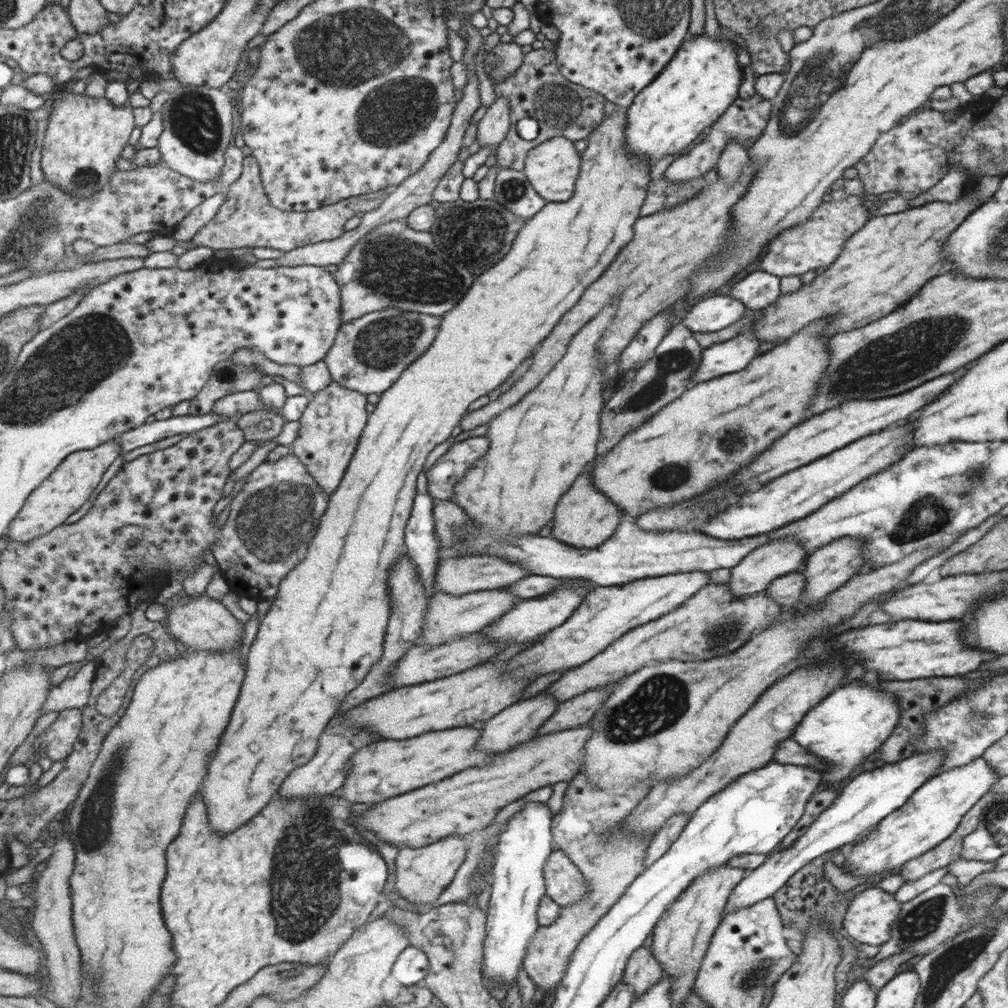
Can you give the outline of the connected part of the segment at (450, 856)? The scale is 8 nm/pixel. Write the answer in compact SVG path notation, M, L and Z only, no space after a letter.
M449 835L424 847L399 848L394 860L396 873L393 892L398 892L399 897L405 898L416 907L419 905L422 908L423 904L427 906L433 902L464 861L467 841L468 839L462 835Z

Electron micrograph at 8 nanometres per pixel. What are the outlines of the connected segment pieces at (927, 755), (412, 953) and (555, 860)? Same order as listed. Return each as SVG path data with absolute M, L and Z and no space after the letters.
M925 751L924 753L911 755L909 758L899 760L899 762L884 764L879 768L864 771L851 779L847 786L843 788L840 796L837 796L835 801L827 807L825 811L818 815L818 818L807 827L807 830L795 840L791 846L781 848L779 852L771 853L771 856L768 856L761 865L745 873L741 882L733 888L725 908L723 912L721 912L721 920L723 919L723 915L727 915L728 912L732 912L732 910L745 908L750 904L755 904L760 900L771 897L778 888L783 886L787 878L789 878L794 872L797 872L797 870L799 870L799 868L805 863L809 862L816 856L825 854L825 852L839 849L843 844L851 843L855 838L855 835L858 835L862 830L865 830L865 828L872 824L877 825L885 819L887 815L893 814L894 811L897 811L898 808L911 797L913 792L918 791L918 789L926 783L926 780L929 780L936 774L936 772L938 772L939 767L942 766L943 759L943 751Z
M409 946L398 955L391 976L403 986L411 986L419 982L427 971L428 960L425 953L418 948Z
M556 851L548 857L543 868L546 879L547 897L560 907L577 903L589 893L589 884L578 871L578 867L563 851Z

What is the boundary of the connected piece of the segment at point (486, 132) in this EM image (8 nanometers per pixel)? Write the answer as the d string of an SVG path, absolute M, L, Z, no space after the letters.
M496 98L491 106L485 109L484 115L478 120L476 140L480 148L497 146L509 128L509 115L512 113L506 98Z

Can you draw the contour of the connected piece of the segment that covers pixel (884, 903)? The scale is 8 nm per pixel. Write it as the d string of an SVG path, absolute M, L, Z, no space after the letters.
M878 885L870 887L849 900L843 915L841 932L857 943L880 946L890 940L890 927L900 913L901 904L887 888L880 888Z

